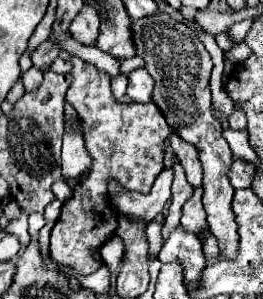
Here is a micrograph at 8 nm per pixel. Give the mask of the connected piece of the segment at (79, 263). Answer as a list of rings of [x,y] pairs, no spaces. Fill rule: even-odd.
[[[70,60],[72,62],[72,84],[68,88],[70,104],[74,106],[78,116],[82,118],[84,128],[84,142],[86,150],[92,156],[92,166],[88,172],[84,172],[80,178],[68,180],[72,186],[74,196],[62,206],[62,214],[52,228],[50,236],[50,252],[52,258],[72,266],[78,274],[92,274],[100,268],[100,256],[98,248],[114,236],[116,230],[116,212],[106,202],[108,196],[108,178],[116,178],[124,188],[136,190],[136,192],[150,192],[156,176],[164,170],[164,152],[166,152],[166,140],[172,134],[170,126],[166,124],[162,112],[156,104],[124,104],[118,102],[112,96],[110,90],[110,76],[106,72],[100,72],[94,64],[88,64],[84,60]],[[86,76],[90,78],[94,88],[86,82]]]

